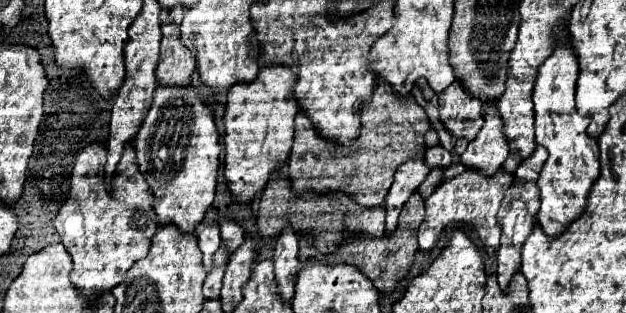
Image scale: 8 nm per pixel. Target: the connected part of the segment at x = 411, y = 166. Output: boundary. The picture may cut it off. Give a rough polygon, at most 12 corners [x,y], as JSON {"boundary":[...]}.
{"boundary":[[423,159],[403,163],[387,193],[387,235],[429,175]]}

